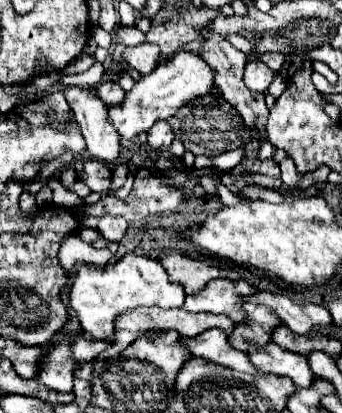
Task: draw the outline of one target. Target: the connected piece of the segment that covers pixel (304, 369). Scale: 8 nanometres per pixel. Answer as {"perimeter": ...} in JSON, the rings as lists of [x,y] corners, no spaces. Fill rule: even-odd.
{"perimeter":[[[267,343],[265,347],[251,347],[249,359],[261,373],[289,377],[291,381],[295,381],[297,387],[311,387],[311,383],[315,381],[315,373],[311,371],[307,357],[287,353],[275,343]]]}

